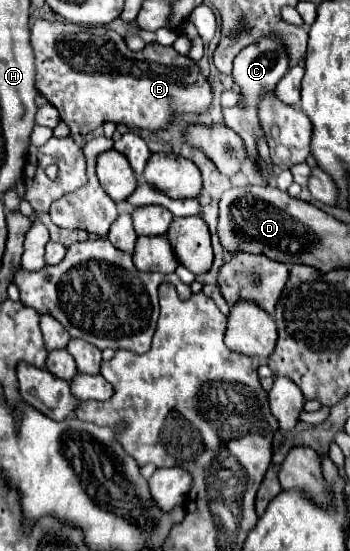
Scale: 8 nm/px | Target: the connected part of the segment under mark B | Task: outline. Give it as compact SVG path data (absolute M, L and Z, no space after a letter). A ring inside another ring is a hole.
M37 19L31 27L31 45L37 61L37 89L39 93L57 107L61 121L65 121L73 135L87 135L99 125L113 121L131 129L157 131L169 123L171 117L183 113L201 113L211 103L211 87L201 75L199 67L185 55L179 55L173 47L147 45L143 51L131 51L123 37L103 25L77 25Z

